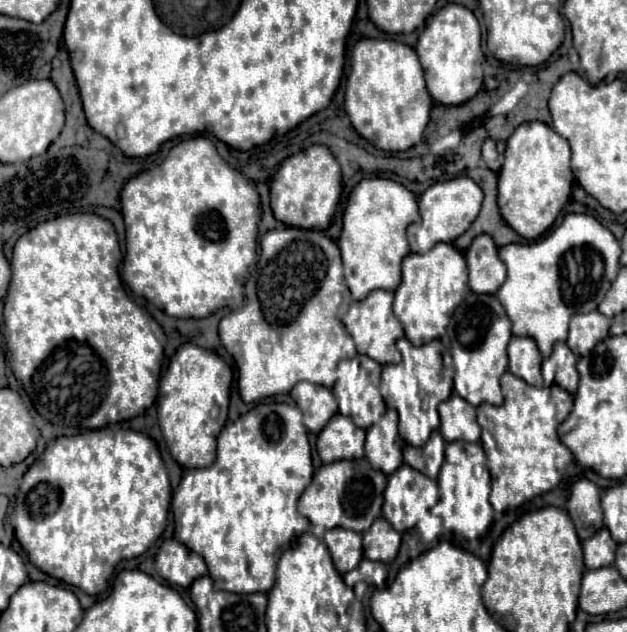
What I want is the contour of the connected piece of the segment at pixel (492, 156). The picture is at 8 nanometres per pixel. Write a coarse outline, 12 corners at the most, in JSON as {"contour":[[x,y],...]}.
{"contour":[[486,139],[482,145],[482,159],[488,169],[498,171],[502,161],[496,143]]}

